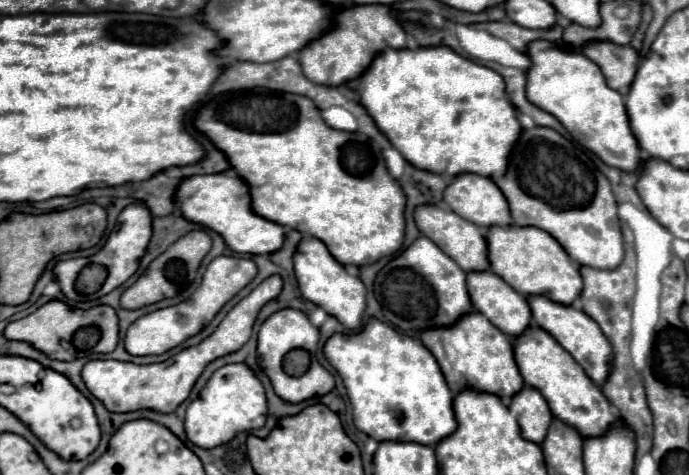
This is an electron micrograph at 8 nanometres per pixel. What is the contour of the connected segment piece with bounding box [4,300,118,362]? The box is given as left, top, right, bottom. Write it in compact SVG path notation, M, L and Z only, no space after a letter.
M52 300L44 306L40 306L36 312L32 312L30 316L26 316L22 320L10 322L4 330L4 336L8 340L26 342L32 348L46 354L48 358L52 358L52 360L68 362L68 360L78 358L80 352L72 344L72 338L80 328L86 328L86 326L98 326L98 330L100 330L98 348L96 348L98 354L108 354L116 348L116 344L118 344L118 318L116 318L116 312L110 306L96 306L96 308L90 308L90 310L72 310L70 306L66 306L64 302L58 302L58 300Z

